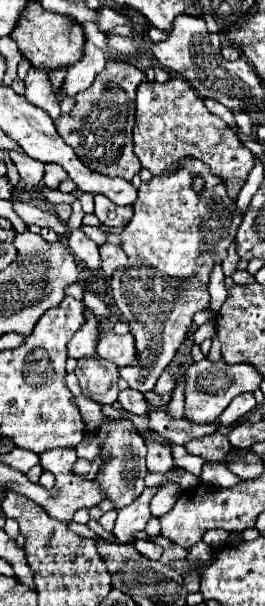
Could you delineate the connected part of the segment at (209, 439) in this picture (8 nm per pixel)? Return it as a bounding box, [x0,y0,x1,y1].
[185,433,231,461]

